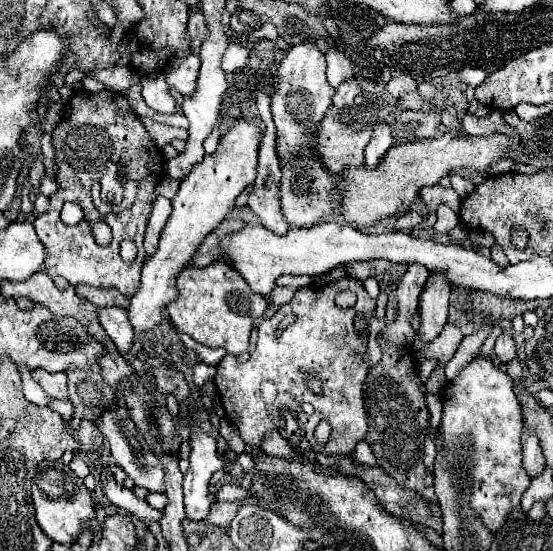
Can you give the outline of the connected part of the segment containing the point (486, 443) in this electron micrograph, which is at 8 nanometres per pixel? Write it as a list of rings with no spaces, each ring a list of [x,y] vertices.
[[[485,356],[473,358],[443,394],[443,420],[439,426],[441,442],[473,446],[473,492],[471,508],[481,516],[483,524],[495,532],[509,512],[521,510],[521,496],[529,486],[529,476],[521,466],[521,434],[523,420],[519,402],[513,394],[513,380],[493,366]]]

